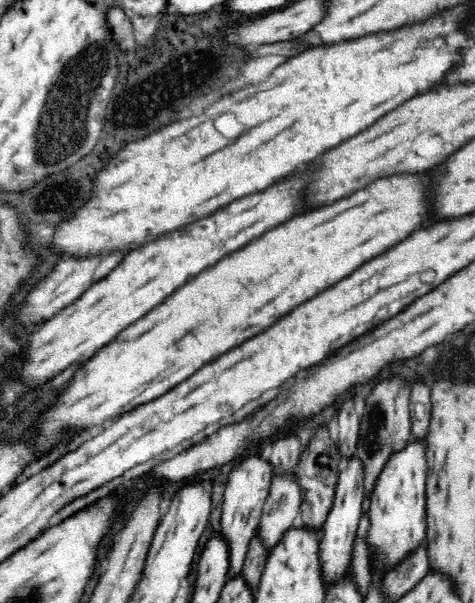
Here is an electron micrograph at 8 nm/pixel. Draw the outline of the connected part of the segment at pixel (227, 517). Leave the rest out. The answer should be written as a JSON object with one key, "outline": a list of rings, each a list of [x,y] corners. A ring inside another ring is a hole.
{"outline":[[[249,454],[241,461],[240,465],[233,469],[227,479],[223,497],[223,511],[221,511],[221,530],[219,531],[221,538],[227,542],[227,548],[229,548],[230,567],[227,582],[241,576],[243,564],[250,548],[250,541],[257,535],[273,477],[274,469],[269,462],[264,461],[256,454]]]}

